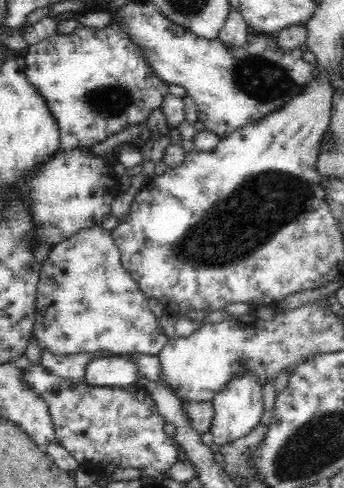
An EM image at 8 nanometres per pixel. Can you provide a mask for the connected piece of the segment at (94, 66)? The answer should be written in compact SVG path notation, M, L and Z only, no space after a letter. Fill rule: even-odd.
M113 22L109 26L105 26L105 30L93 30L92 28L85 28L78 26L73 33L67 35L56 34L50 36L47 40L42 40L37 44L32 44L27 48L27 53L23 54L25 58L25 79L27 83L31 84L37 97L45 103L45 108L49 111L49 114L55 120L57 125L57 131L59 132L59 145L60 151L69 151L77 149L87 150L88 148L105 142L109 136L115 136L127 128L131 128L135 124L143 124L149 118L149 115L153 111L157 111L167 96L168 85L163 81L158 80L157 77L153 77L153 73L149 71L149 66L140 57L140 54L136 51L136 48L124 37L120 32L120 28Z

